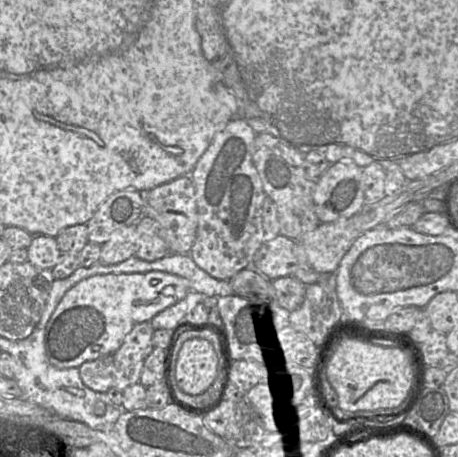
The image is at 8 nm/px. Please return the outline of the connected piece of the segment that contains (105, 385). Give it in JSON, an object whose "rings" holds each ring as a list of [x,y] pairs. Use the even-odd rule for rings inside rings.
{"rings":[[[149,321],[137,324],[125,337],[123,344],[113,353],[96,360],[83,363],[79,372],[84,384],[96,391],[106,393],[110,388],[124,390],[130,385],[138,383],[144,362],[151,351],[154,329]]]}

